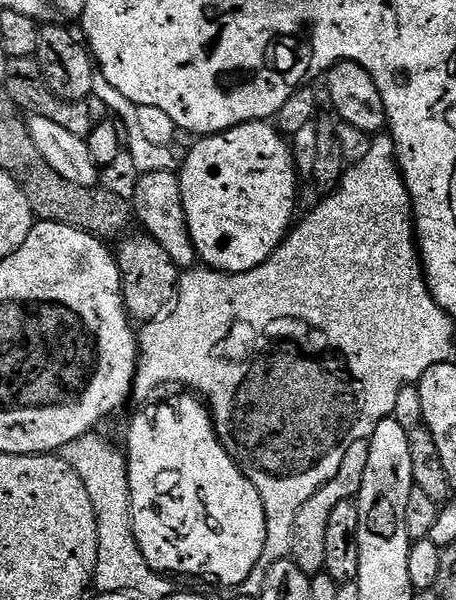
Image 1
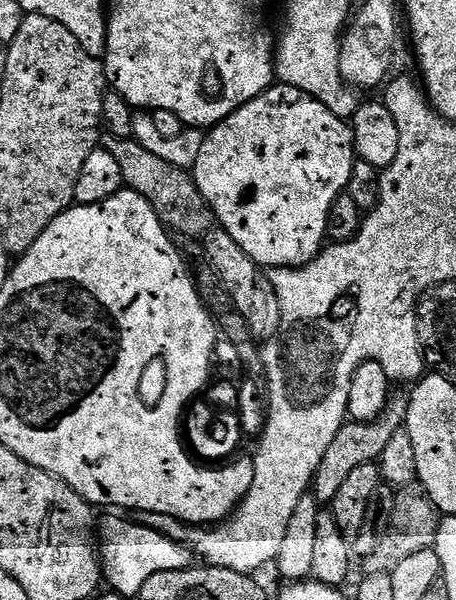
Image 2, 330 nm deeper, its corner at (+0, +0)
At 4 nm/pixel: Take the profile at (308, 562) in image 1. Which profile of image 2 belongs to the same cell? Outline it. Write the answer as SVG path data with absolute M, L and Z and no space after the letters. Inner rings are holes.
M392 394L389 395L383 416L365 424L361 420L352 420L343 424L338 430L338 434L334 434L334 442L330 442L330 447L326 449L326 455L322 457L322 462L318 466L316 476L312 479L310 492L316 497L316 503L321 506L331 505L334 494L338 494L342 482L346 482L346 477L357 466L379 461L382 450L386 450L390 438L394 438L394 434L405 427L407 418L408 396Z

